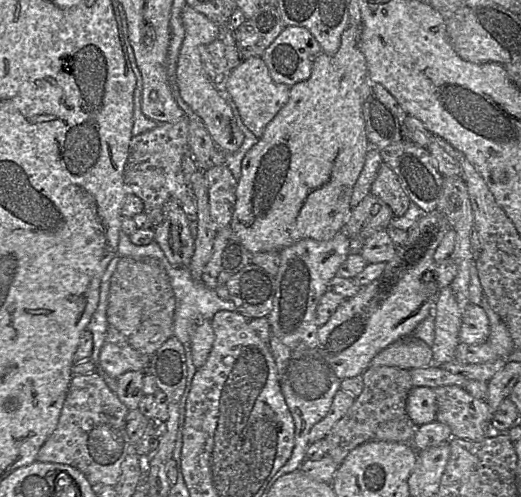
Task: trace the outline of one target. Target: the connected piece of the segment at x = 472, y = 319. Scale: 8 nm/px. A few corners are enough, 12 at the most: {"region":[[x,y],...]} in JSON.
{"region":[[483,307],[463,310],[459,340],[488,341],[490,325]]}

